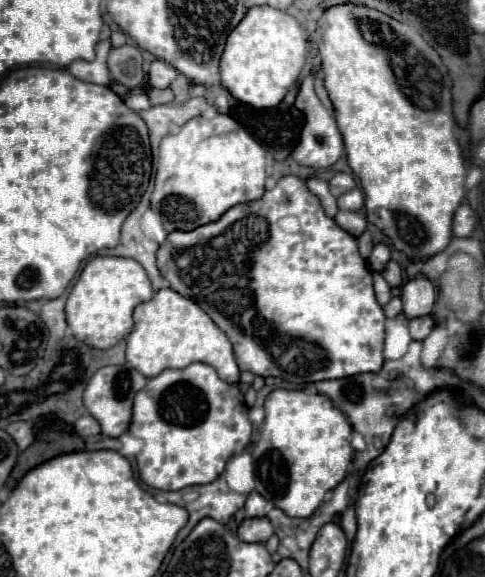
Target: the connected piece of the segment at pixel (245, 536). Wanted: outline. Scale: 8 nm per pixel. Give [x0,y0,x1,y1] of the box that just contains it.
[239,518,273,544]

